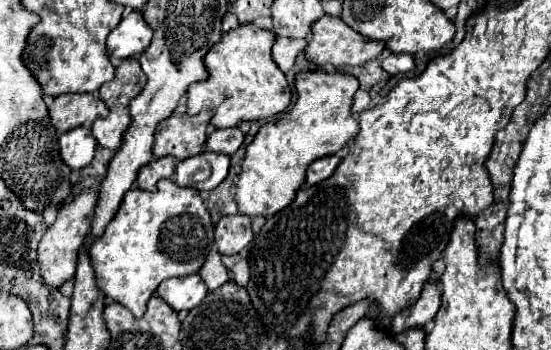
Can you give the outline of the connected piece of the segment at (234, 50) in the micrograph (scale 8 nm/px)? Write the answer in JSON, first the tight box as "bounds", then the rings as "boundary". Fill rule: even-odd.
{"bounds":[186,24,291,156],"boundary":[[[246,24],[246,26],[238,26],[236,30],[224,32],[220,42],[216,42],[204,56],[208,78],[188,88],[186,114],[194,116],[202,110],[204,104],[212,104],[214,116],[210,124],[216,130],[212,130],[212,134],[206,140],[206,148],[210,152],[232,156],[244,140],[240,128],[232,128],[232,126],[240,126],[240,122],[270,118],[286,110],[291,103],[290,86],[270,54],[274,42],[276,42],[274,32],[258,28],[256,24]],[[218,128],[226,128],[226,130],[218,130]]]}

